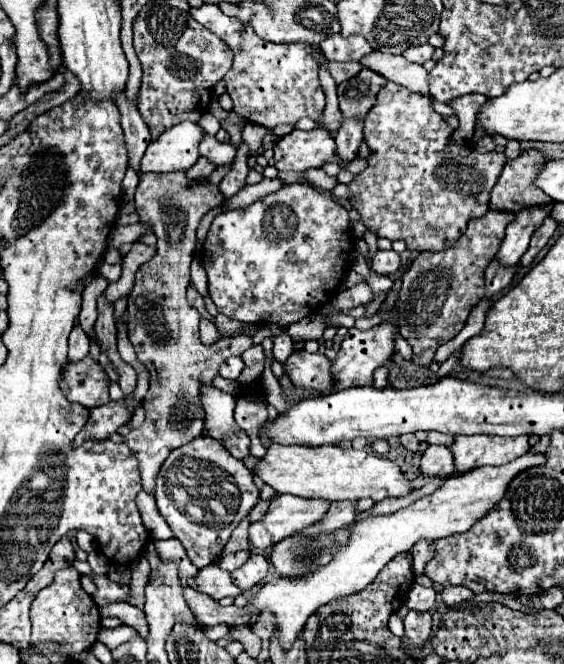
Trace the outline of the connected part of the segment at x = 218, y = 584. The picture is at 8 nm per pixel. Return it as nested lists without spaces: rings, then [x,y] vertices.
[[[216,564],[198,570],[198,574],[194,578],[188,578],[186,584],[190,588],[202,592],[202,594],[208,594],[214,600],[222,600],[224,596],[238,596],[238,594],[242,594],[234,586],[234,582],[230,578],[230,572],[220,570]]]

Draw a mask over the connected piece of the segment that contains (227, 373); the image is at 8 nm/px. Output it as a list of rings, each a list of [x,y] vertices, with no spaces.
[[[232,356],[228,358],[222,366],[220,366],[220,376],[222,378],[230,378],[230,380],[236,380],[240,376],[240,372],[244,370],[244,362],[240,356]]]

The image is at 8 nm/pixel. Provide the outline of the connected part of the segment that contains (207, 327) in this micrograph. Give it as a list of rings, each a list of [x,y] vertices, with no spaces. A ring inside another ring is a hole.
[[[202,318],[202,322],[200,322],[200,340],[204,344],[214,344],[218,338],[220,338],[220,332],[216,330],[216,326]]]

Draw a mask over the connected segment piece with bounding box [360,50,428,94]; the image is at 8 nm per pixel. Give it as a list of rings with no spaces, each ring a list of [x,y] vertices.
[[[370,52],[360,60],[362,66],[376,70],[390,82],[402,84],[410,90],[428,94],[428,72],[420,64],[410,64],[404,56],[392,56],[384,52]]]

